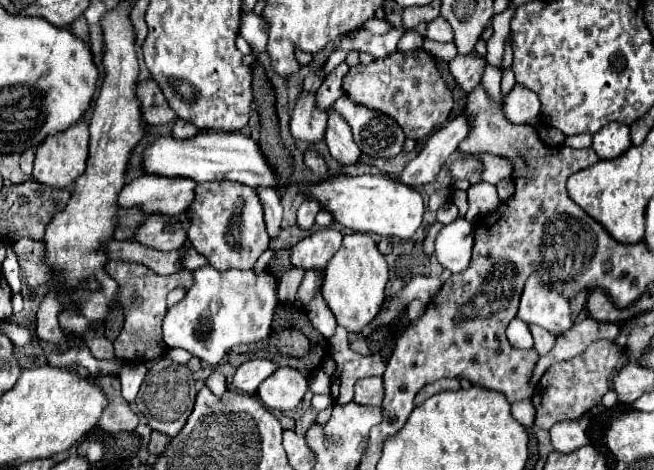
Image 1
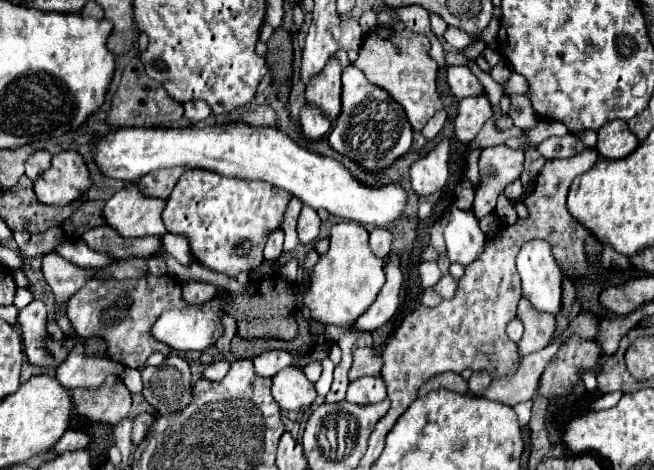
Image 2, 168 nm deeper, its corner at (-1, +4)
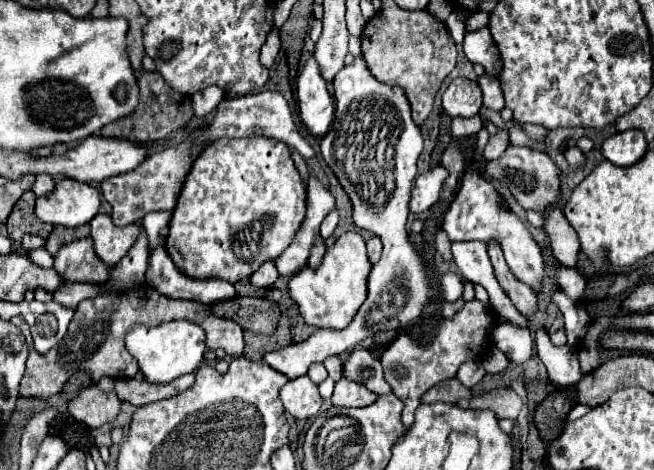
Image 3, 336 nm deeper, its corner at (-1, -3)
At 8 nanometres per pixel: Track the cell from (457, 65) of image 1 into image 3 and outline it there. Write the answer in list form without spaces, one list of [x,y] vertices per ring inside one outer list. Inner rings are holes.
[[[454,79],[442,95],[442,111],[448,117],[472,117],[482,105],[482,91],[478,83],[468,79]]]

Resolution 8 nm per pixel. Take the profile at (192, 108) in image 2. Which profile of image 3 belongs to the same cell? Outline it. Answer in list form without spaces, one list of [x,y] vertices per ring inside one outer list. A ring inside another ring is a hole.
[[[206,87],[206,91],[198,91],[198,95],[192,95],[194,115],[198,119],[204,119],[218,107],[222,97],[224,97],[224,91],[220,87]]]

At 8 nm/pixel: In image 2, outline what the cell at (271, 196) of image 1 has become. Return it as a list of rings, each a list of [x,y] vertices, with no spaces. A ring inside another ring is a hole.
[[[278,228],[278,232],[272,232],[268,236],[268,242],[264,248],[264,258],[276,260],[282,254],[282,244],[284,244],[284,232],[282,232],[282,228]]]

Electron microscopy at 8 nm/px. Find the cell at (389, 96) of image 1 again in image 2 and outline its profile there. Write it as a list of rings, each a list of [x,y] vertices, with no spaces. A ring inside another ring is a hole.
[[[376,28],[366,34],[364,44],[358,52],[358,60],[354,66],[358,66],[370,82],[374,82],[378,88],[386,90],[406,112],[408,122],[414,130],[422,130],[426,122],[438,112],[444,110],[444,104],[436,90],[436,76],[438,76],[438,64],[430,58],[430,42],[424,34],[416,34],[410,30],[386,30]]]

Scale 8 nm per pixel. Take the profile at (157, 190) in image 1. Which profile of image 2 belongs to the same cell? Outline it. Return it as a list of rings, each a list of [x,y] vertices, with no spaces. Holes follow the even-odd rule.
[[[128,184],[118,190],[104,206],[106,222],[126,238],[138,236],[164,236],[162,210],[166,200],[156,196],[146,196],[138,184]]]

